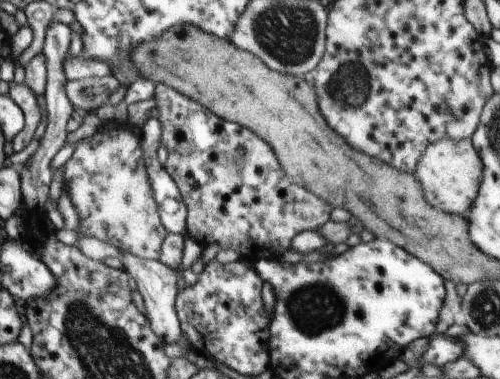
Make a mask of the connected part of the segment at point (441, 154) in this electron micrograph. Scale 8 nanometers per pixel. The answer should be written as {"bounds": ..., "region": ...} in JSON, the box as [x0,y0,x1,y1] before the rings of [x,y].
{"bounds":[413,138,484,217],"region":[[[443,138],[425,148],[413,177],[421,183],[425,201],[449,214],[467,217],[481,185],[484,165],[472,139]]]}

